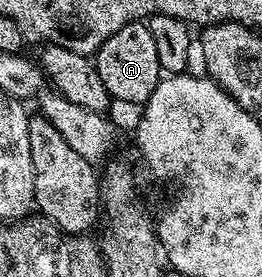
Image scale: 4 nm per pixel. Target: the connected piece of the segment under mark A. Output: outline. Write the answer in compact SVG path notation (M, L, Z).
M139 21L124 25L124 29L116 29L92 59L94 68L100 73L111 100L122 103L138 103L144 105L148 97L156 89L158 80L163 74L160 57L156 57L156 45L149 26Z

